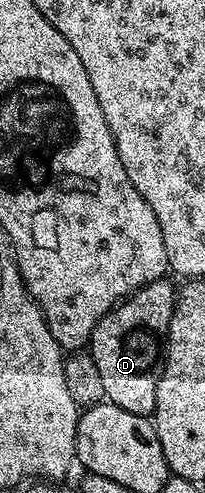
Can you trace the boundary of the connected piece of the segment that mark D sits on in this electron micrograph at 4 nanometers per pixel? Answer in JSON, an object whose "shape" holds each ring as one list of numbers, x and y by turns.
{"shape":[[165,277,157,278,147,286,141,286,129,298,123,298,117,306,113,306,96,324,88,343,90,359,100,371,100,381,104,384,105,401,124,408,124,412,132,412,141,418,150,418,156,408,156,388,160,373,160,351,170,327,170,317,176,301,176,286,166,282]]}

